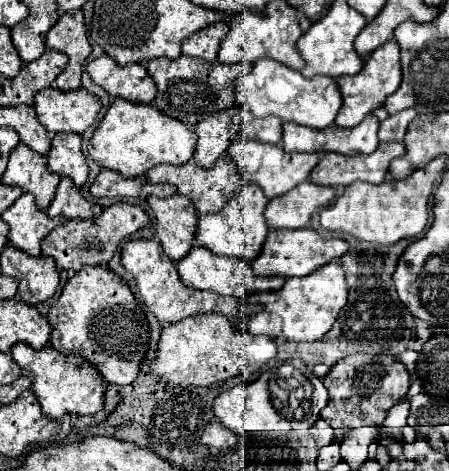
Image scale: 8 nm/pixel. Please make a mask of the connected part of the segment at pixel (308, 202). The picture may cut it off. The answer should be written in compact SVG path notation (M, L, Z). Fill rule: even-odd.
M304 181L268 203L264 211L266 223L270 229L306 227L314 211L332 204L334 192L332 187L316 187L312 181Z

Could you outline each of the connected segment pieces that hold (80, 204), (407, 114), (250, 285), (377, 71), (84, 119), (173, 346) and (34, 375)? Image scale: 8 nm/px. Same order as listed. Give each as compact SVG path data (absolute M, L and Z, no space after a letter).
M62 177L58 187L56 187L56 197L48 207L48 215L50 217L66 217L66 219L92 219L96 215L100 215L102 207L98 205L98 213L96 209L92 211L92 203L86 201L80 193L80 189L72 183L72 179Z
M400 111L396 115L390 115L388 119L384 119L380 123L378 139L382 143L386 143L386 141L404 141L406 129L408 129L408 125L414 117L416 117L416 111Z
M192 247L190 253L178 261L178 275L186 287L208 289L220 295L234 295L238 299L252 291L270 291L270 289L280 289L284 285L284 279L260 279L242 259L228 259L222 255L214 255L206 247Z
M388 41L382 47L378 47L372 55L364 59L364 67L356 75L344 75L336 79L340 93L342 93L342 109L336 117L338 127L356 127L370 111L378 109L384 99L396 91L400 85L400 47L396 47L396 41Z
M48 87L34 97L36 117L50 133L84 133L94 123L100 107L96 95L86 89L62 93Z
M208 313L186 317L162 331L156 349L156 359L150 365L150 373L154 377L164 379L168 387L212 385L216 381L226 381L228 377L234 377L242 369L252 367L254 373L274 355L276 345L272 337L238 331L224 315Z
M16 343L12 347L12 357L20 365L22 375L32 381L32 391L36 393L44 415L60 419L64 413L92 415L104 407L106 383L102 375L84 357L62 355L54 349L32 349L26 343Z

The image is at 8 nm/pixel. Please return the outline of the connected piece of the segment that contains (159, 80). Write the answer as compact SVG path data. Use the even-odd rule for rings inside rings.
M156 57L148 61L148 75L154 79L158 93L152 101L164 115L184 123L188 129L192 129L198 121L206 119L206 115L212 115L214 111L224 111L234 105L234 87L236 79L240 79L244 73L250 71L248 63L234 63L234 65L222 65L218 61L210 63L198 57Z

